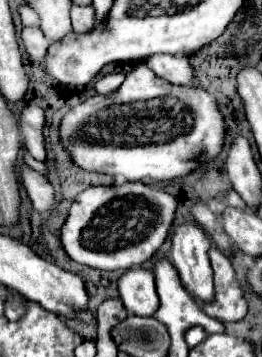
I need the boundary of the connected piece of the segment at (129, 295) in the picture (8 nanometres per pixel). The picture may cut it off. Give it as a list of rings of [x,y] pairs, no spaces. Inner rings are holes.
[[[141,266],[129,268],[119,278],[117,288],[119,288],[119,298],[123,300],[125,308],[131,314],[151,316],[157,310],[157,306],[159,306],[153,272],[141,268]]]

